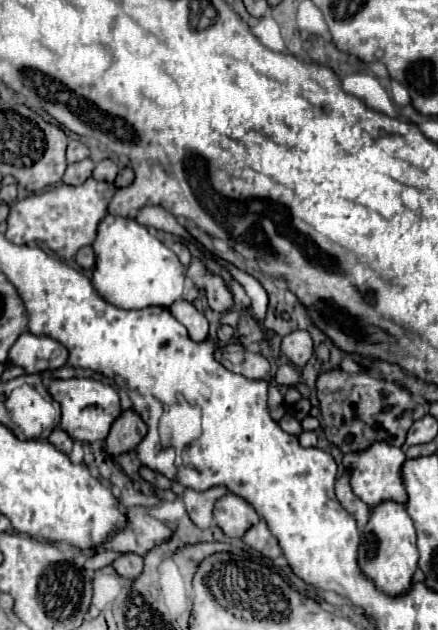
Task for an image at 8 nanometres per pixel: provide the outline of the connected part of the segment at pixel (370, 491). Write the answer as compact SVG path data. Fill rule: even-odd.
M371 442L363 454L345 454L343 456L343 466L351 474L351 488L353 492L369 506L375 506L383 500L395 500L405 504L407 502L407 492L403 488L401 480L401 464L405 462L405 454L401 448L387 446L387 442Z

